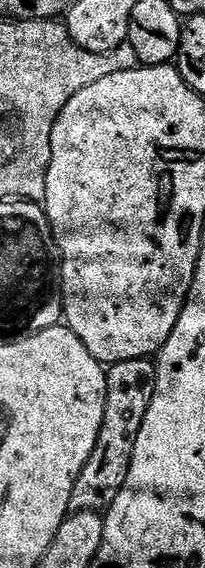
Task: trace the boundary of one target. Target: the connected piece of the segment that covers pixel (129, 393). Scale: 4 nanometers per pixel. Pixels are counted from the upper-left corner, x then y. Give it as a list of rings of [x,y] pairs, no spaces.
[[[152,358],[114,362],[107,367],[106,373],[106,412],[102,416],[98,444],[94,444],[94,452],[90,452],[90,460],[86,460],[86,468],[82,468],[78,480],[74,480],[74,492],[70,492],[70,511],[74,514],[107,511],[118,492],[122,492],[134,456],[134,444],[138,444],[142,420],[146,420],[150,400],[154,400],[156,363]]]

